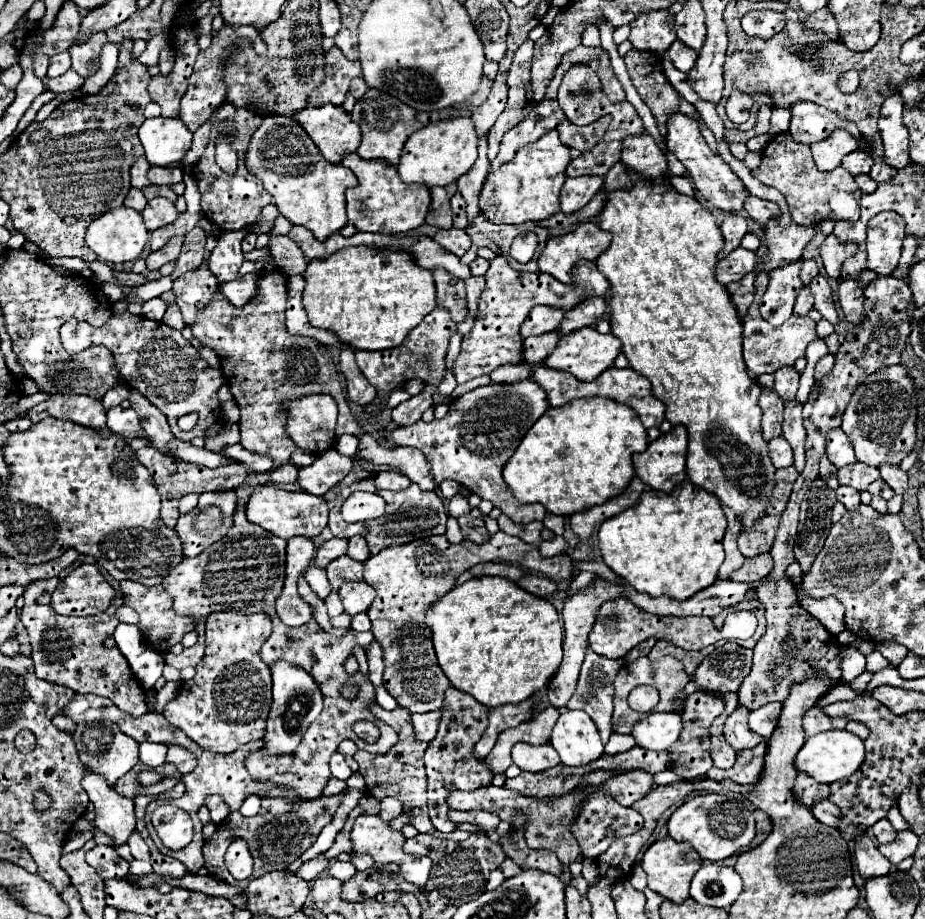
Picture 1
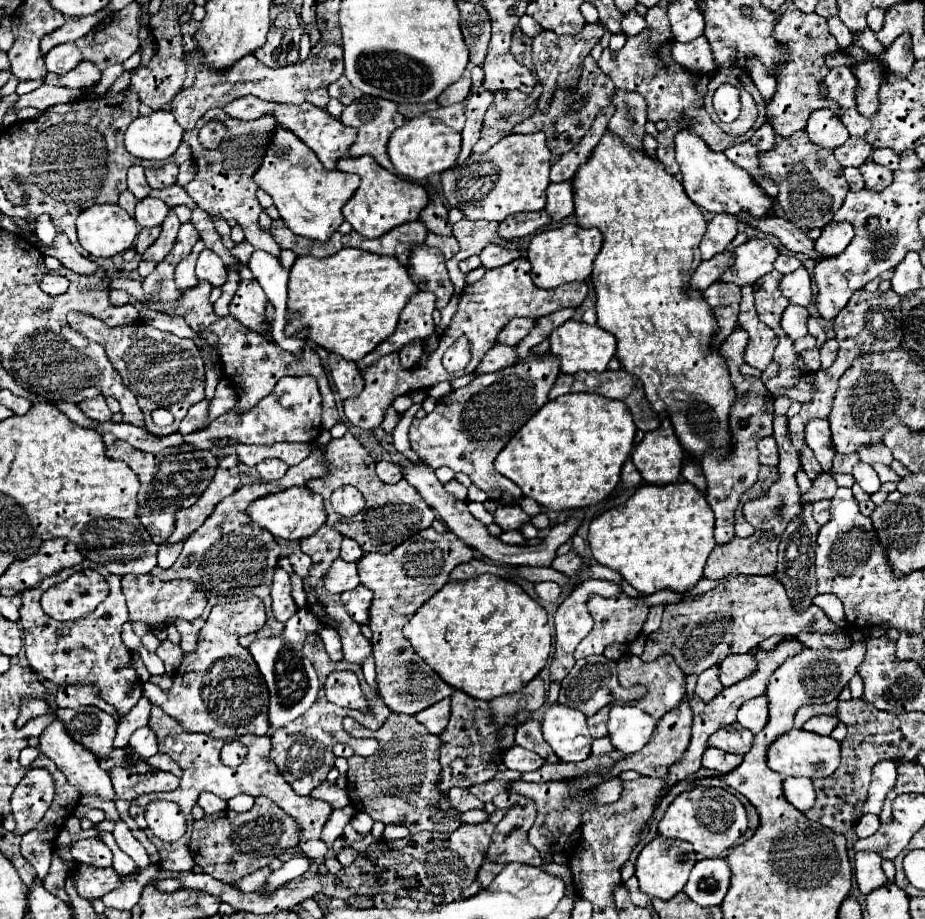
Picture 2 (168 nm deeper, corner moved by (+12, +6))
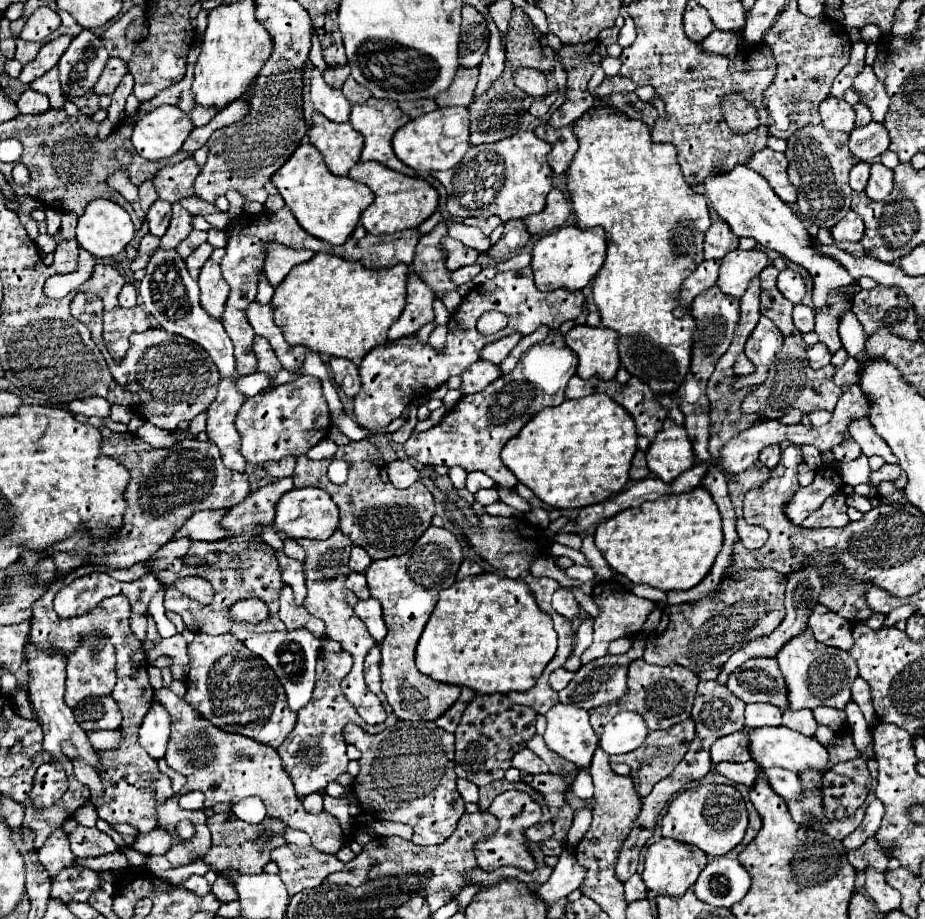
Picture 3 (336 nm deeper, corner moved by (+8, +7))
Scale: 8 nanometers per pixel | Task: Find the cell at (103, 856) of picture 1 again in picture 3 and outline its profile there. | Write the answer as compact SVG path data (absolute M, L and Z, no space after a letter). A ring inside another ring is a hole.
M81 824L69 834L69 842L71 842L71 852L81 858L101 856L117 850L117 844L107 834L103 834L97 828L87 828Z

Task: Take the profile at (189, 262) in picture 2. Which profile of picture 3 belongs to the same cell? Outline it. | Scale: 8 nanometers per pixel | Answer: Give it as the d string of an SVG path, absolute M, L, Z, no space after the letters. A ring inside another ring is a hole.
M201 244L195 252L191 252L191 256L187 256L187 270L189 270L189 274L191 274L191 278L195 278L197 280L197 276L199 276L199 270L201 270L201 266L209 260L209 256L211 256L211 252L213 252L213 248L211 248L211 244Z

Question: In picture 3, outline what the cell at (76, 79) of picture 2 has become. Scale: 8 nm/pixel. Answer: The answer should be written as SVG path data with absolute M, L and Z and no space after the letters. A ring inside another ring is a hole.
M111 58L99 78L99 82L95 84L95 92L97 94L113 94L115 88L119 86L119 82L123 80L123 76L127 74L127 64L119 58Z

